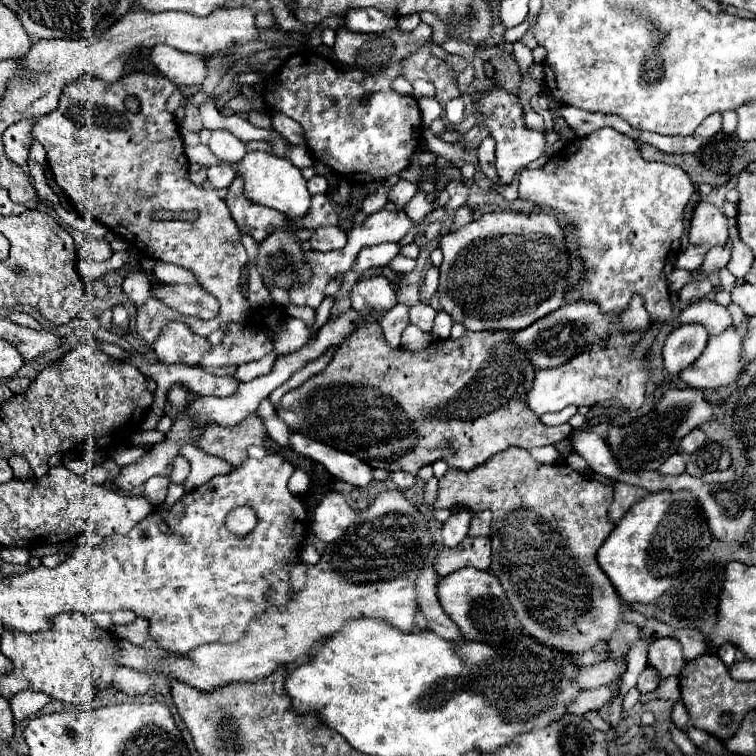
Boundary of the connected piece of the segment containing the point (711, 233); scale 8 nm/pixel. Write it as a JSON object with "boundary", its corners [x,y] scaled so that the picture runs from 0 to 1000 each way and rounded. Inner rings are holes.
{"boundary":[[[925,267],[911,302],[911,325],[898,336],[893,352],[906,357],[922,357],[938,328],[956,325],[962,320],[962,288],[943,270]]]}

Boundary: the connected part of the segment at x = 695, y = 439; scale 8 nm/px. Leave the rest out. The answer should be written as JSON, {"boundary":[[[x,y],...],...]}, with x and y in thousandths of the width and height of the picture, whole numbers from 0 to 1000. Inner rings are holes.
{"boundary":[[[917,569],[911,577],[906,577],[906,582],[901,582],[901,595],[903,598],[919,598],[925,590],[930,590],[935,585],[935,577],[930,569]]]}

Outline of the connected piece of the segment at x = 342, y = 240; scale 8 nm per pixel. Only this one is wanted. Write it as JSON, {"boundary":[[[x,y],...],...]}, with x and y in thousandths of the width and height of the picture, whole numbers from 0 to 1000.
{"boundary":[[[427,299],[427,302],[417,304],[417,310],[414,310],[414,315],[409,320],[411,320],[414,331],[425,331],[425,333],[448,331],[448,328],[454,328],[459,323],[459,310],[446,299],[440,299],[440,302]]]}

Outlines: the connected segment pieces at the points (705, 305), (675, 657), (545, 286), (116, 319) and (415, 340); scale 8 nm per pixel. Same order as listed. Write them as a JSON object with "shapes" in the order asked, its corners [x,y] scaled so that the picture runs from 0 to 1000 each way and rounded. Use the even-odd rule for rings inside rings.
{"shapes":[[[[925,397],[925,399],[917,399],[914,405],[909,405],[898,415],[890,434],[901,431],[901,429],[914,429],[914,426],[925,426],[925,429],[935,431],[938,442],[954,442],[956,437],[970,431],[970,421],[962,413],[962,407],[951,405],[948,399],[940,399],[940,397]]],[[[869,844],[858,852],[856,878],[866,884],[874,899],[882,894],[898,894],[906,881],[906,868],[896,844]]],[[[649,280],[583,315],[586,349],[581,354],[581,402],[620,437],[692,437],[747,399],[753,339],[747,307],[731,280],[684,283]]],[[[152,405],[152,407],[149,407],[149,431],[152,431],[152,434],[160,434],[163,439],[173,439],[171,429],[173,429],[171,413],[168,413],[163,405]]],[[[541,429],[541,434],[533,439],[533,455],[530,455],[530,458],[544,460],[544,463],[557,463],[557,460],[562,460],[570,450],[573,450],[570,442],[557,439],[557,437],[552,437],[546,429]]]]}

